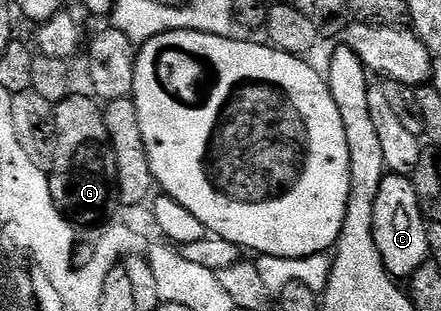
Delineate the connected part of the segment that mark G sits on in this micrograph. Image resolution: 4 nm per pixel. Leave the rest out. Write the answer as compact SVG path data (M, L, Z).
M110 139L85 140L78 143L68 155L67 164L52 183L52 200L61 215L73 225L79 223L100 223L112 215L112 210L117 210L118 196L116 194L116 154L110 145Z

